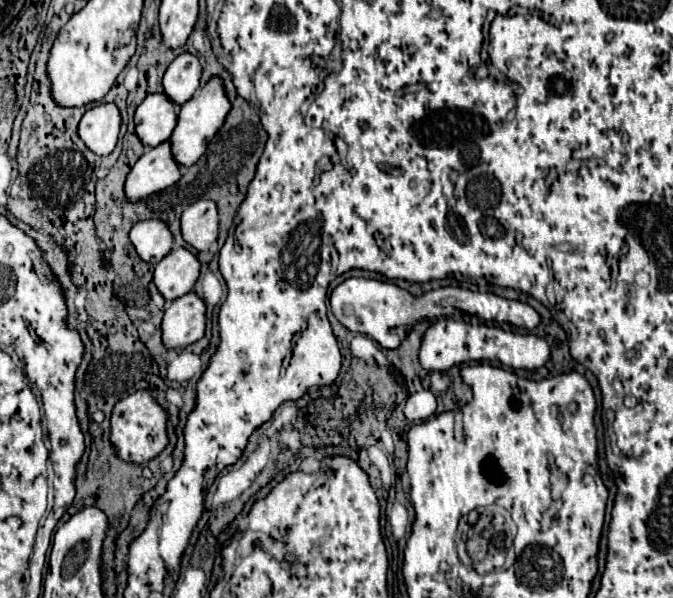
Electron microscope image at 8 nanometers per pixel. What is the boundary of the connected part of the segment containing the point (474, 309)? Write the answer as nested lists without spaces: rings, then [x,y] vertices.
[[[347,278],[339,286],[333,288],[329,296],[331,310],[335,318],[349,328],[351,332],[367,334],[383,348],[397,348],[415,322],[421,318],[437,318],[437,316],[453,316],[457,312],[477,316],[479,319],[493,324],[513,324],[517,328],[533,330],[539,324],[539,314],[527,303],[518,300],[505,300],[493,293],[465,290],[465,288],[437,288],[421,298],[411,296],[407,290],[395,284],[373,280],[373,278]]]

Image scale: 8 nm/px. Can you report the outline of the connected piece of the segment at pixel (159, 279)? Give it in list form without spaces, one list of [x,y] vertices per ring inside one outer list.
[[[179,248],[169,252],[153,270],[153,284],[165,300],[175,300],[183,294],[189,294],[199,278],[199,260],[187,250]]]

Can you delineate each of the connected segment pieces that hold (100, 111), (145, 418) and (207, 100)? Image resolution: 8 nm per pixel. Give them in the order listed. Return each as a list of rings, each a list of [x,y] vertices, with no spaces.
[[[101,104],[83,114],[77,134],[91,152],[107,156],[113,152],[117,144],[119,128],[121,128],[121,116],[117,106]]]
[[[139,390],[135,394],[125,396],[125,400],[119,400],[113,406],[109,440],[117,448],[117,456],[121,456],[121,460],[131,464],[145,464],[167,446],[165,428],[167,428],[165,410],[155,402],[155,396],[151,394],[151,390]]]
[[[211,78],[203,88],[199,88],[193,94],[193,98],[189,102],[185,102],[179,108],[177,124],[173,128],[173,136],[169,138],[169,142],[171,142],[173,160],[177,160],[177,164],[181,164],[181,168],[187,168],[199,160],[199,156],[205,152],[209,140],[221,128],[229,110],[231,110],[231,104],[225,96],[225,88],[223,88],[223,82],[219,78]]]

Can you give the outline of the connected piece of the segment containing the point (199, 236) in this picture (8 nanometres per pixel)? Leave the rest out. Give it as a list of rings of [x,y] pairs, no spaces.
[[[197,200],[181,214],[181,236],[195,250],[209,250],[219,234],[219,214],[213,200]]]

